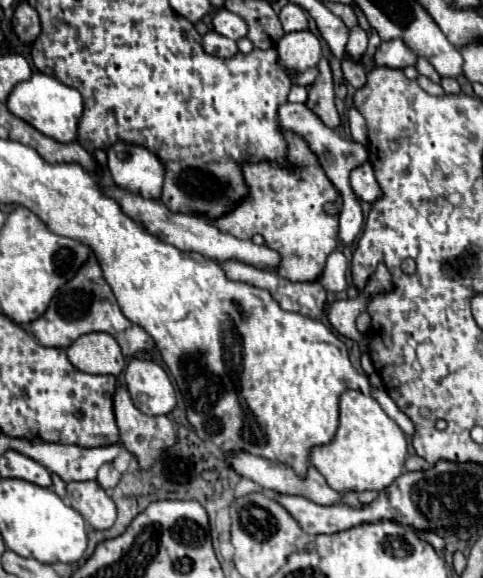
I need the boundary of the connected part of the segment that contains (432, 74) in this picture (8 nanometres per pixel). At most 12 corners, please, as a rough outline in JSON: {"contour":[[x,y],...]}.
{"contour":[[418,58],[416,70],[432,82],[440,82],[440,74],[426,58]]}

